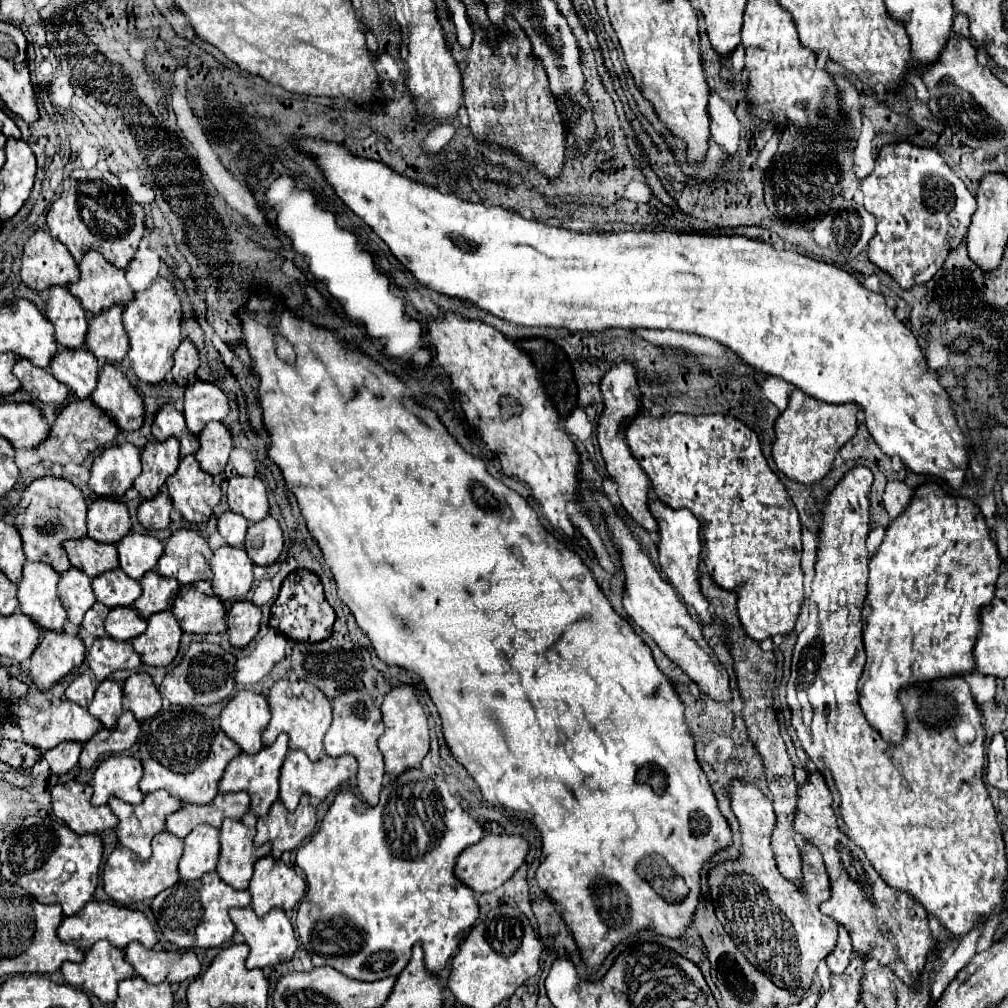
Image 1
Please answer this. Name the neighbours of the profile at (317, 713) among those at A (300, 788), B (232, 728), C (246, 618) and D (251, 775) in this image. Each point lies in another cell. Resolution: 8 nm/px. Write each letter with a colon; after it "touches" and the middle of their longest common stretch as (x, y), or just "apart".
A: touches (307, 755)
B: touches (269, 720)
C: apart
D: touches (276, 738)

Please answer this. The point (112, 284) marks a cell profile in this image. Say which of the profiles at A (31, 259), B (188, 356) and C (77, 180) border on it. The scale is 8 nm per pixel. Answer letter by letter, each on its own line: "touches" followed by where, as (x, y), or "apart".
A: touches (78, 276)
B: apart
C: touches (102, 257)

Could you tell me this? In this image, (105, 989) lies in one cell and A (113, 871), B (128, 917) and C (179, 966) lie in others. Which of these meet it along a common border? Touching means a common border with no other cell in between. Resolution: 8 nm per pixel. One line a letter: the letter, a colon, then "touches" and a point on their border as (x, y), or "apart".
A: apart
B: touches (106, 941)
C: touches (127, 961)

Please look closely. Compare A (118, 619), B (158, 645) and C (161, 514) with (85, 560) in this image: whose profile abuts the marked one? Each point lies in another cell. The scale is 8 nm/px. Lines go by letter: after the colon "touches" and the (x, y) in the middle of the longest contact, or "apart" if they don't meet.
A: apart
B: apart
C: apart

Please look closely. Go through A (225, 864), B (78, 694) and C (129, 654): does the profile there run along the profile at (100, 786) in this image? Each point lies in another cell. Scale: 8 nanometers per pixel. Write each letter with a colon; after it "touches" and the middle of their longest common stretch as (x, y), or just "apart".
A: apart
B: apart
C: apart

